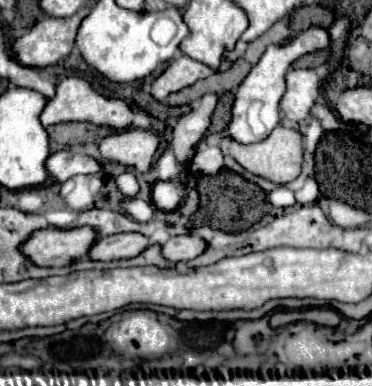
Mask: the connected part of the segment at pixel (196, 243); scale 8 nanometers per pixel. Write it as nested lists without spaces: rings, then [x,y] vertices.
[[[195,234],[175,236],[163,244],[163,256],[171,262],[189,262],[207,250],[207,242]]]

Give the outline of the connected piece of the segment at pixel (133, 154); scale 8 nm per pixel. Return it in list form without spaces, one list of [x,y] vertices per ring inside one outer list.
[[[127,128],[101,140],[99,152],[105,160],[115,160],[137,172],[149,172],[159,146],[159,136],[149,130]]]

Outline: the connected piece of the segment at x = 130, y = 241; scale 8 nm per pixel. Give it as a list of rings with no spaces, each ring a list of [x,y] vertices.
[[[137,232],[129,234],[113,234],[103,236],[95,242],[95,248],[91,248],[89,258],[91,260],[119,260],[119,258],[135,258],[149,246],[149,238]]]

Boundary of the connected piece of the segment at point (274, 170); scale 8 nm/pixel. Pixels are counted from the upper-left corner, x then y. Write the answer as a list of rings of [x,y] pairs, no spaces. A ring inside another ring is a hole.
[[[277,126],[267,140],[261,140],[255,144],[241,144],[241,142],[235,142],[233,138],[229,138],[229,134],[223,134],[219,146],[221,146],[223,154],[229,154],[231,158],[235,158],[247,172],[257,174],[275,184],[287,184],[301,174],[305,144],[303,144],[303,134],[299,130]]]

